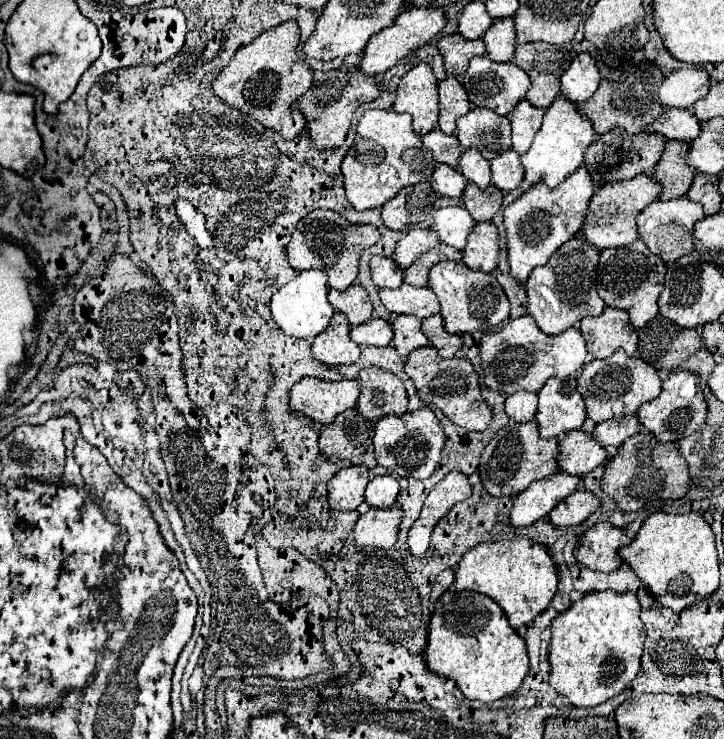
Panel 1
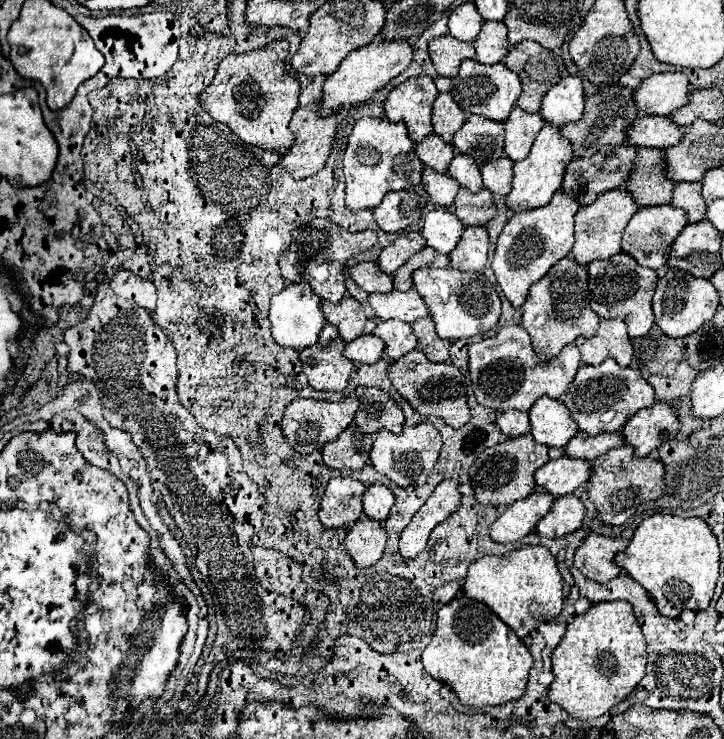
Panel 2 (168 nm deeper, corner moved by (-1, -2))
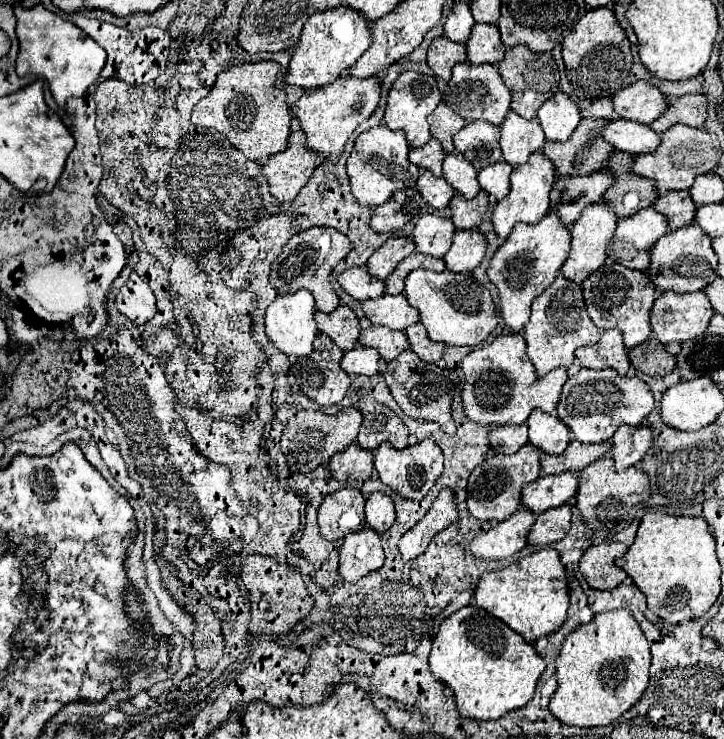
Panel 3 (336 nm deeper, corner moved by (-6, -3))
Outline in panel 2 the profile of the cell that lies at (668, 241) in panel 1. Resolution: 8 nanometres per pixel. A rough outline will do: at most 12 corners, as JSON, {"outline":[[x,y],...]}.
{"outline":[[672,205],[640,207],[622,253],[660,269],[686,225]]}

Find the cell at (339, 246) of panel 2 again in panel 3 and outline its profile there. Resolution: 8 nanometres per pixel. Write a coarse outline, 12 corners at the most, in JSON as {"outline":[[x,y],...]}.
{"outline":[[333,228],[295,234],[271,266],[277,292],[301,288],[333,312],[329,280],[353,250]]}

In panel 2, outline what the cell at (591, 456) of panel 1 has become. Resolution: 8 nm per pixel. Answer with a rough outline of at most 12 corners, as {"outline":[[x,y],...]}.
{"outline":[[572,457],[548,461],[534,475],[550,495],[574,493],[590,465]]}

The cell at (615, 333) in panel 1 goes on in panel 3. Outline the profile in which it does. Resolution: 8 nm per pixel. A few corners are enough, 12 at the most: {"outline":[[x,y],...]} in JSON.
{"outline":[[605,330],[593,346],[575,350],[585,368],[615,368],[621,376],[631,365],[623,336]]}

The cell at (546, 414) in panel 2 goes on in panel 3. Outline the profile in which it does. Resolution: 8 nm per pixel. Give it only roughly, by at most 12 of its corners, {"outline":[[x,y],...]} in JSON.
{"outline":[[533,410],[529,442],[547,454],[563,454],[567,426],[553,414]]}

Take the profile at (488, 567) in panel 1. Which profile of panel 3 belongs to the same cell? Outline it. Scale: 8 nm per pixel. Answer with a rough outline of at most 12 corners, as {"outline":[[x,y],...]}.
{"outline":[[543,548],[481,574],[475,604],[527,642],[559,630],[569,586]]}

